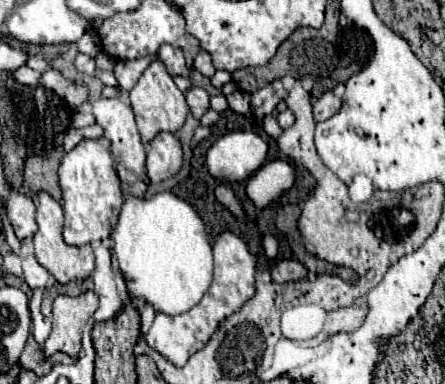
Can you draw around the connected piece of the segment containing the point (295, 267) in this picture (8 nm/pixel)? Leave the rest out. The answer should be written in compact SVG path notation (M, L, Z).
M282 259L282 261L278 261L278 263L272 265L270 273L272 273L272 281L276 281L276 283L288 283L288 281L304 279L308 271L296 259Z

